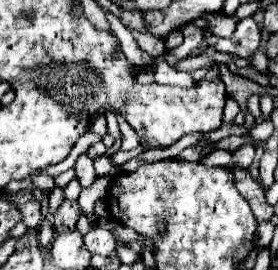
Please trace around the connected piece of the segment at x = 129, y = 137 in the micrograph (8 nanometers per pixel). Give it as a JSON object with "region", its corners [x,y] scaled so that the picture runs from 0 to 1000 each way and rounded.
{"region":[[[421,433],[421,448],[442,507],[435,552],[464,559],[496,544],[500,515],[471,467],[439,433]]]}

